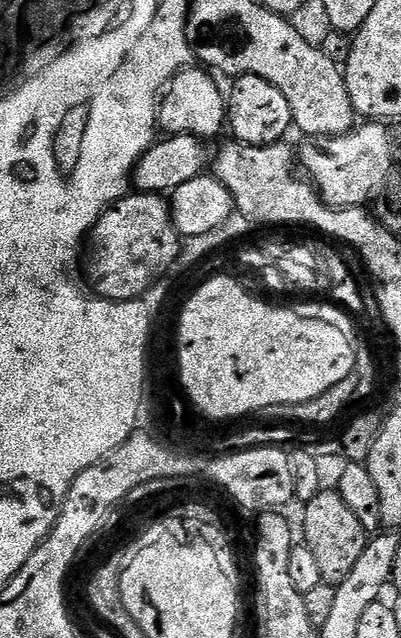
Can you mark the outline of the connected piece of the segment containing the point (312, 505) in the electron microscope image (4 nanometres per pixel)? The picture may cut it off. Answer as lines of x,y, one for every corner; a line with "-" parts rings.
321,490
312,501
303,505
302,510
304,510
302,540
314,553
324,583
333,586
341,584
346,578
346,574
350,574
350,570
354,570
354,566
358,563
358,557
362,555
364,547
368,545
370,533
362,526
362,522
358,522
354,510
340,497
339,491

